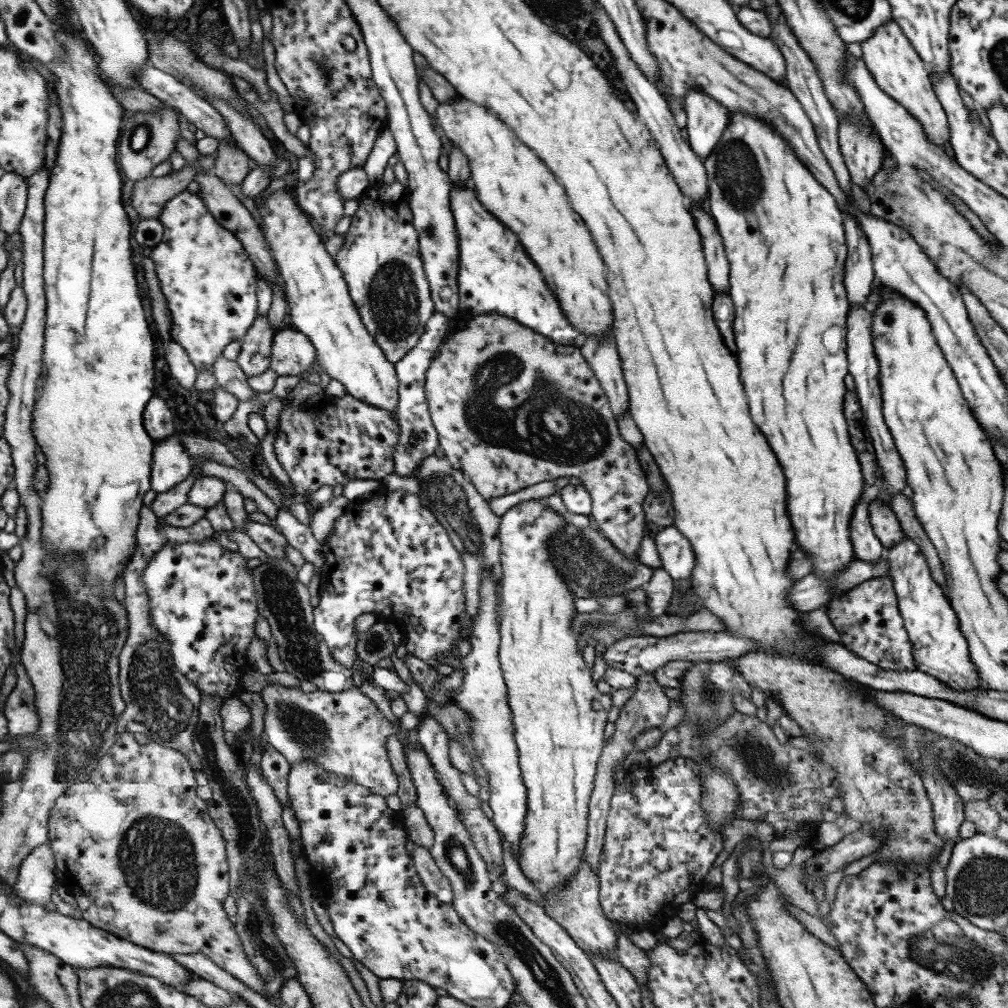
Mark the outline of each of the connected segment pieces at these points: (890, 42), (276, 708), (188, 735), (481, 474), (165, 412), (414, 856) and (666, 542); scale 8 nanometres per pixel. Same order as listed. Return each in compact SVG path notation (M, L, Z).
M893 20L878 26L867 40L860 43L861 59L869 75L889 98L895 99L919 124L926 139L942 148L948 141L948 124L945 111L937 102L925 63L918 57L902 30Z
M267 685L259 694L266 706L264 730L268 742L289 762L318 762L333 774L350 778L369 788L377 796L398 792L398 777L386 750L387 737L396 734L395 726L357 687L339 692L317 689L305 692L302 687Z
M144 505L141 518L137 548L133 553L133 559L124 572L124 602L130 617L130 628L120 658L120 683L126 709L119 717L118 732L145 734L154 739L155 742L162 743L163 746L182 751L190 759L190 763L195 769L201 769L203 763L196 751L194 732L200 719L203 694L195 686L195 683L178 669L171 654L168 638L162 632L159 632L159 629L153 627L151 595L148 593L144 581L147 567L151 565L158 551L168 542L165 535L159 532L162 518L155 516L151 507Z
M458 309L447 320L450 317L457 320L462 328L444 335L437 355L431 359L424 374L424 393L431 423L437 434L438 447L443 449L443 456L445 461L451 466L451 469L461 471L463 476L475 488L477 494L485 501L518 492L528 486L543 482L543 480L554 481L562 476L579 478L581 480L580 486L587 491L592 502L591 512L588 514L592 524L625 558L639 562L639 557L637 557L637 554L639 554L638 546L643 536L645 525L642 503L649 491L649 485L647 485L644 473L641 471L641 467L639 467L639 459L635 455L635 450L631 444L625 443L619 437L616 419L609 410L606 396L603 394L598 380L594 377L590 366L586 363L578 347L555 344L547 337L541 336L534 330L515 322L515 319L495 313L472 315L469 312Z
M162 395L151 397L150 404L146 406L145 424L147 434L155 443L176 434L173 411Z
M415 845L410 857L423 888L439 899L439 902L451 903L452 888L449 881L433 862L428 849Z
M675 527L658 528L652 538L661 562L661 569L675 582L687 579L695 566L689 541Z

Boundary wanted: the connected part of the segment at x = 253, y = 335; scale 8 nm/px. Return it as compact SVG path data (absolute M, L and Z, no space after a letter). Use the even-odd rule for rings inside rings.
M268 314L258 320L243 337L242 351L236 360L247 376L261 376L271 368L271 346L277 334L270 325Z

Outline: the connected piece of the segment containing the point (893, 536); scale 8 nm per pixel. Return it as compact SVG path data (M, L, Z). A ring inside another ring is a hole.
M873 500L869 502L867 510L873 534L885 549L891 548L896 542L900 541L902 530L897 517L888 504Z

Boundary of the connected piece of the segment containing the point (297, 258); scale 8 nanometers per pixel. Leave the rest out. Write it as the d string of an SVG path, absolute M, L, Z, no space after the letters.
M275 192L266 198L264 206L258 211L262 216L261 222L263 222L266 240L285 281L288 304L290 304L289 326L309 336L318 352L318 359L313 362L311 368L307 369L307 375L316 370L326 372L330 378L338 380L343 385L344 392L347 394L353 395L364 403L370 403L371 406L390 411L390 414L397 419L398 377L394 370L394 363L387 362L373 337L361 324L359 313L349 298L346 282L341 278L338 262L329 256L323 244L324 240L321 240L321 234L317 234L317 230L313 228L309 214L297 208L299 205L291 192Z

